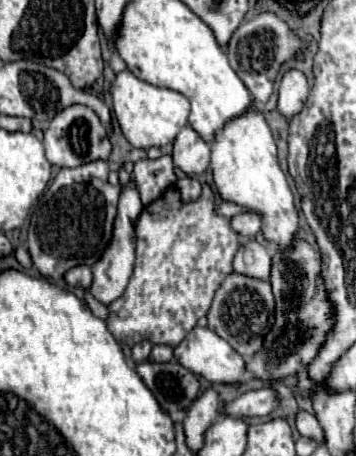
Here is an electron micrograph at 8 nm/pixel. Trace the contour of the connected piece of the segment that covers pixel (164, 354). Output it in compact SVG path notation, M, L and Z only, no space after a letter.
M157 344L157 346L153 346L149 360L151 362L171 362L173 360L173 348L167 344Z

